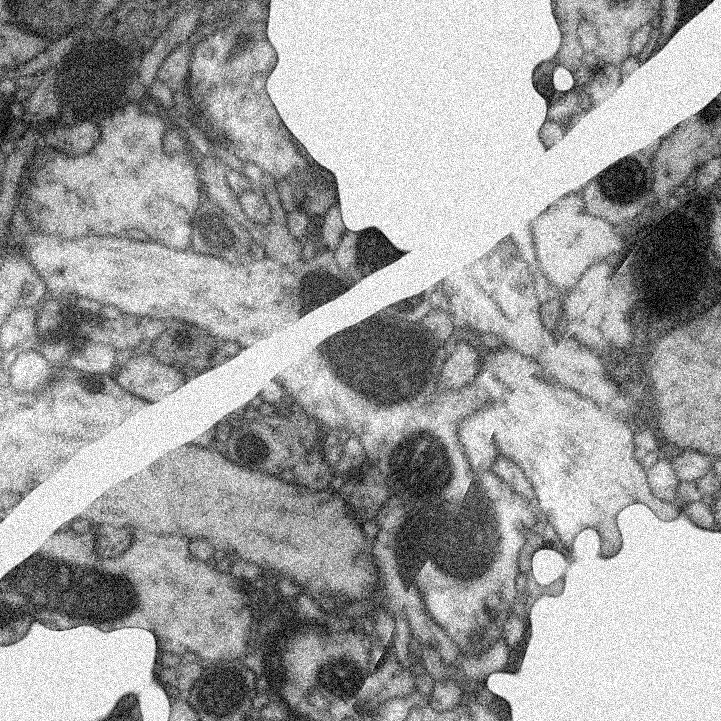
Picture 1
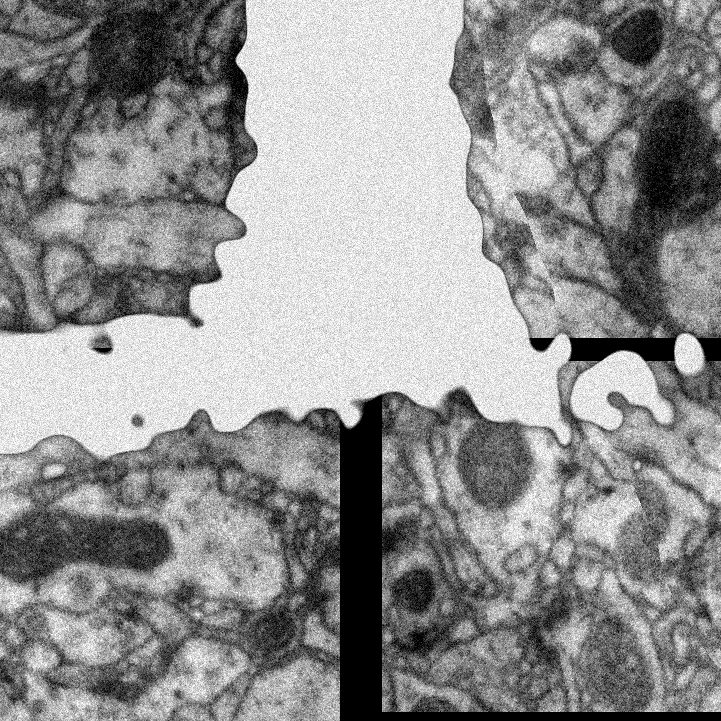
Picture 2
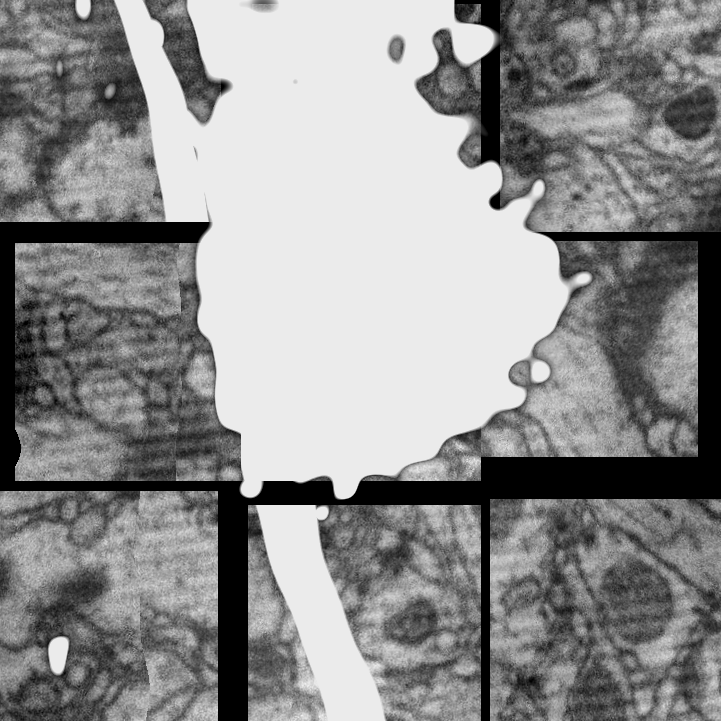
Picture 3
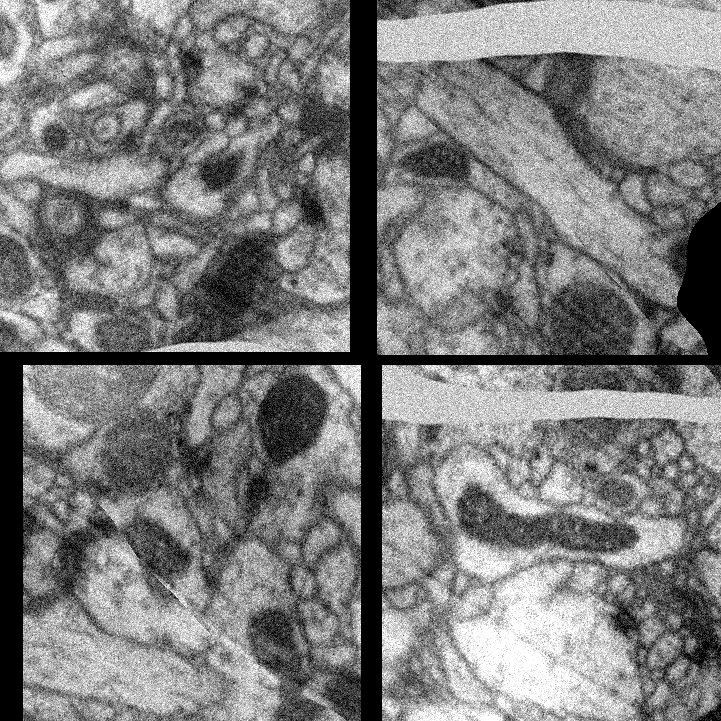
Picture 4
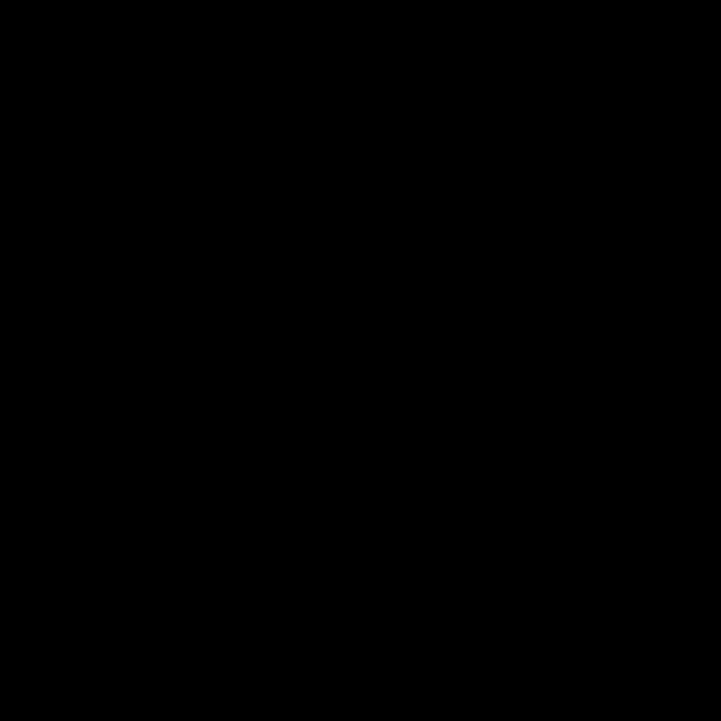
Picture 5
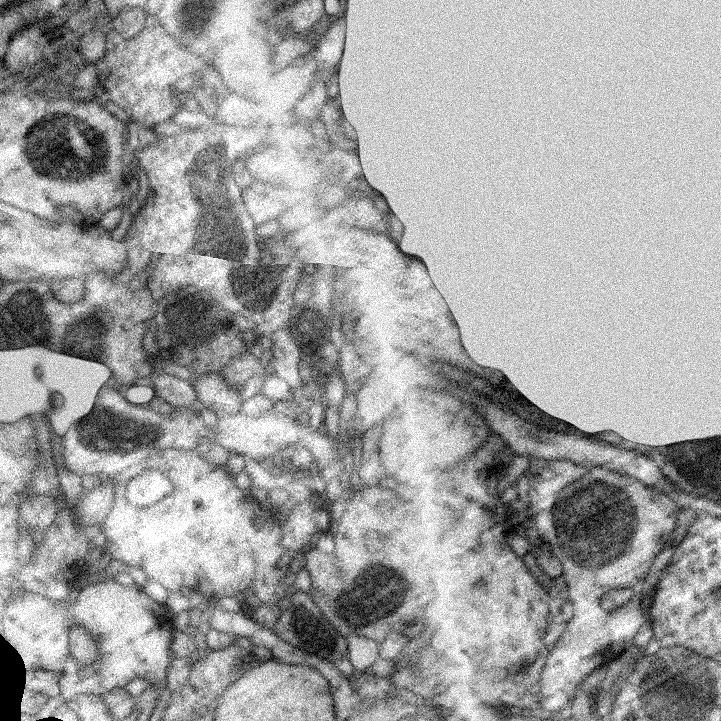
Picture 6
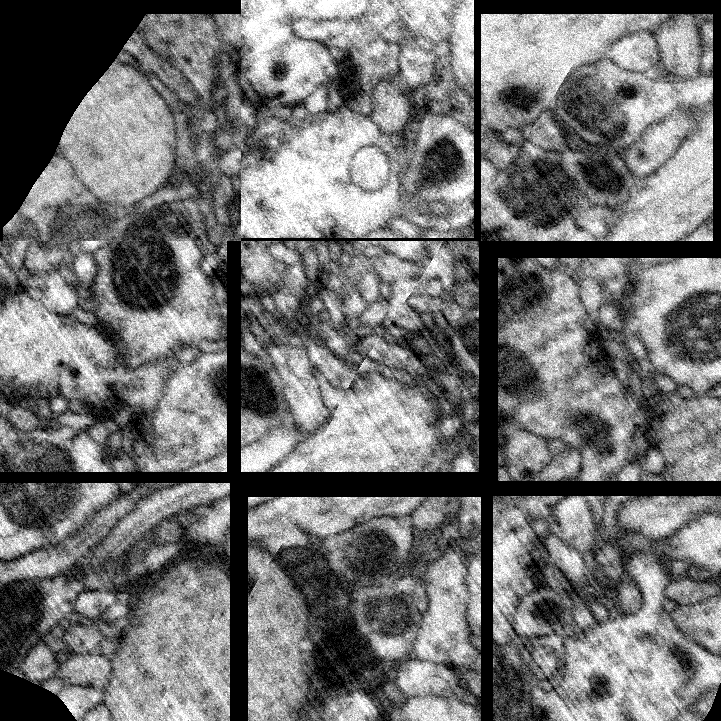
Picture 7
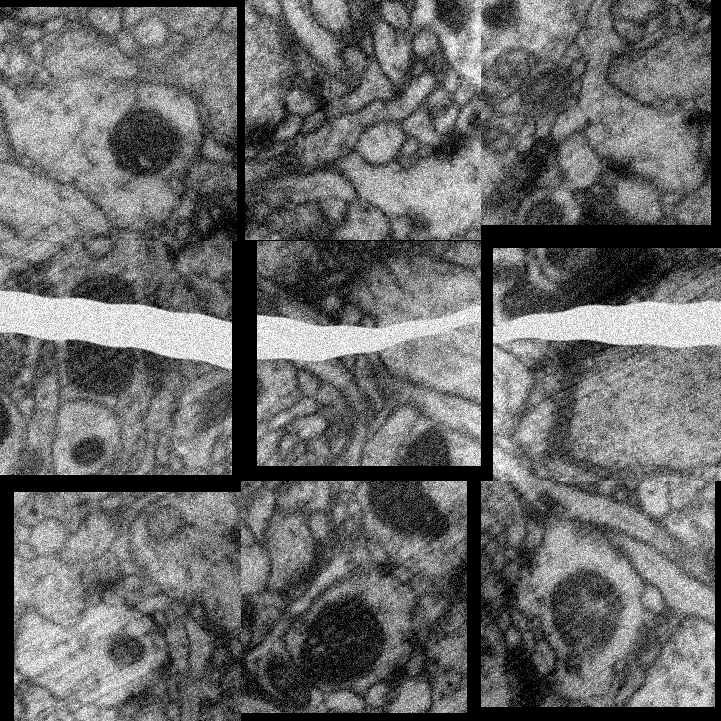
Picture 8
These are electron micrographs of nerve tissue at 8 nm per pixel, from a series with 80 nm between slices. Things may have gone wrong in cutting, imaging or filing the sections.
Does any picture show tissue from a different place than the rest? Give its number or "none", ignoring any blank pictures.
none

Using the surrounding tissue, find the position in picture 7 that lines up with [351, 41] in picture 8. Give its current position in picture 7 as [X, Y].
[677, 539]

